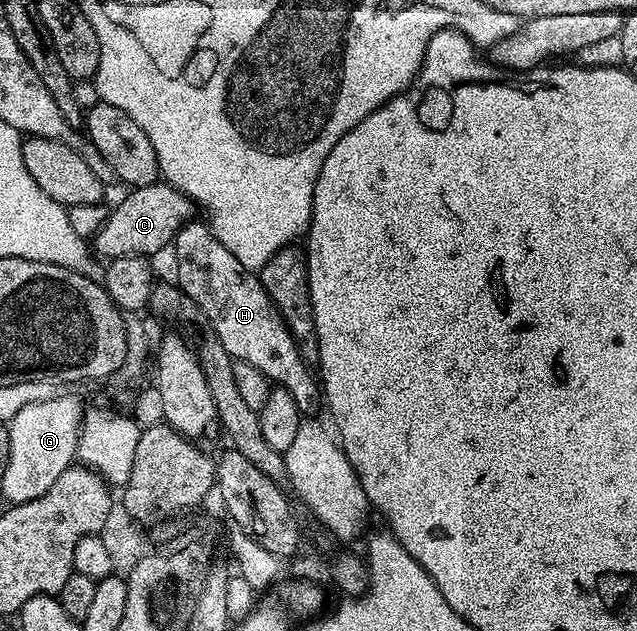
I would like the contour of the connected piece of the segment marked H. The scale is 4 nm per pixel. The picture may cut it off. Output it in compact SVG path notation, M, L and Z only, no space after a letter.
M197 220L188 221L173 239L171 254L177 260L175 284L205 312L230 357L251 363L274 386L286 389L303 415L313 415L323 405L318 378L314 370L309 370L310 362L301 357L260 276L244 269L239 259L219 243L208 224Z

